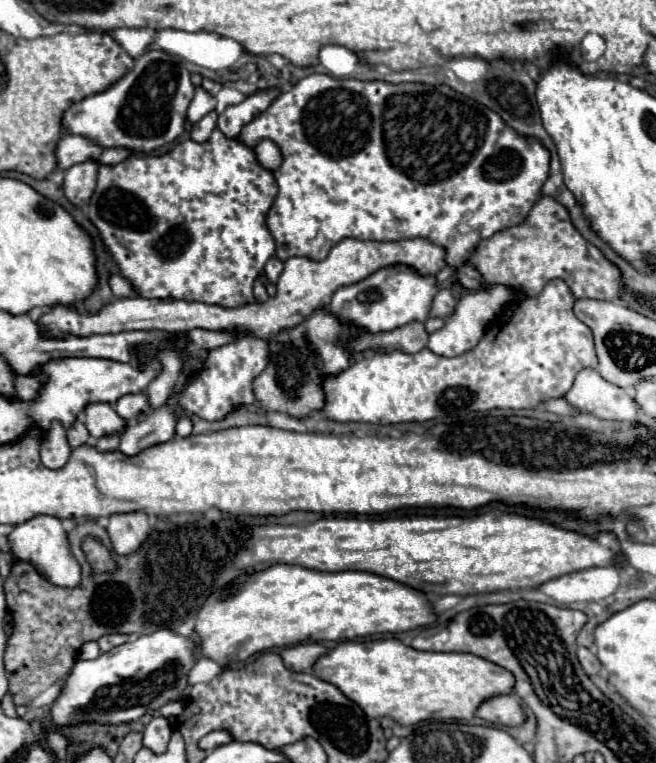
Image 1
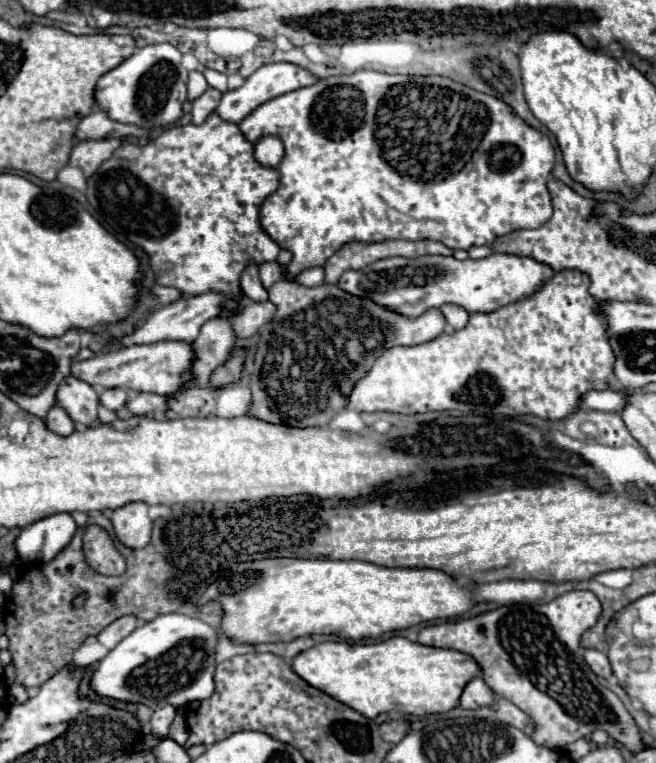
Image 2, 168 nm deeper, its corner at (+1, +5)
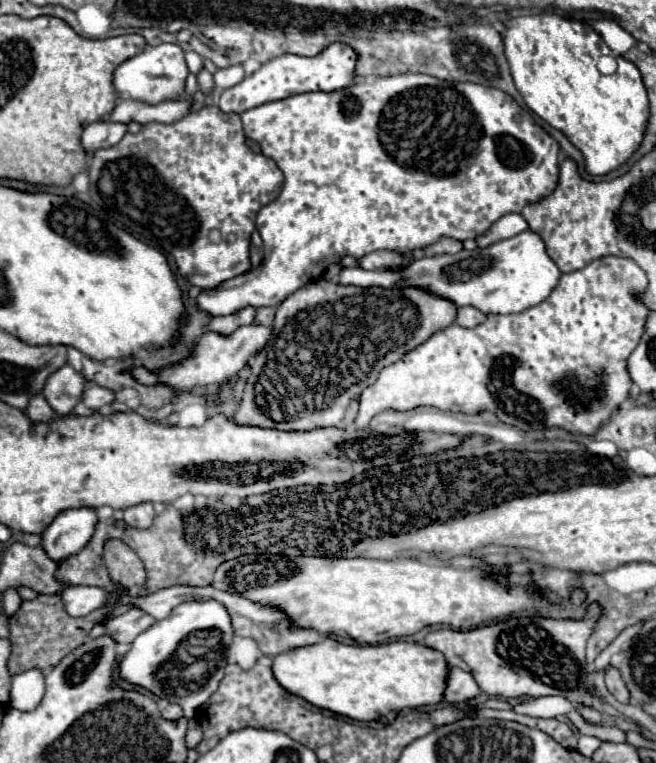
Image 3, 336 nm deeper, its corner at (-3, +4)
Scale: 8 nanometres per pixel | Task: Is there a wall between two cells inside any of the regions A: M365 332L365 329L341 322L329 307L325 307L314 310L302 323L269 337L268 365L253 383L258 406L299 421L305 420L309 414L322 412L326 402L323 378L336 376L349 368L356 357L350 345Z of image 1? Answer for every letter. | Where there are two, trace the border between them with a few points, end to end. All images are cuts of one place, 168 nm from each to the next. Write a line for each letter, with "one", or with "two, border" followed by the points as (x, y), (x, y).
A: one

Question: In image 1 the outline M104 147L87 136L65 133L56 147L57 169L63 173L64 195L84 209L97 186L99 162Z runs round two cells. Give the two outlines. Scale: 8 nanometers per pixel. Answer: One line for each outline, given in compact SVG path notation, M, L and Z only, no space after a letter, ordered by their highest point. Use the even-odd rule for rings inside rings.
M66 132L56 147L57 169L64 173L74 164L87 162L89 159L98 161L104 149L87 136Z
M89 159L87 162L74 164L64 171L63 185L64 195L72 204L84 209L89 204L90 197L97 186L97 174L99 171L99 162Z

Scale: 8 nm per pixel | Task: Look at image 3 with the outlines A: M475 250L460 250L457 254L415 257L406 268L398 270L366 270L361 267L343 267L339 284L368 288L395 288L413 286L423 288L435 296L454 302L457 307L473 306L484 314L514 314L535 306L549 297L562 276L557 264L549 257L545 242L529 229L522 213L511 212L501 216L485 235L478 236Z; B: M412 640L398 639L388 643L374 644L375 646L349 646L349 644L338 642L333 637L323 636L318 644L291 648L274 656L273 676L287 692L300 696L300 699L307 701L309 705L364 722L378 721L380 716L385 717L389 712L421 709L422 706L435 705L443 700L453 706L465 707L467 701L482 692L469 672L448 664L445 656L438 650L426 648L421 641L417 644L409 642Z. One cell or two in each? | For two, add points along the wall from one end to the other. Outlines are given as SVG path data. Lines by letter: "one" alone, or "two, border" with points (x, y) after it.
A: two, border (528, 229), (524, 229), (510, 237), (499, 239), (484, 247), (478, 247)
B: two, border (449, 664), (442, 692), (444, 699)

